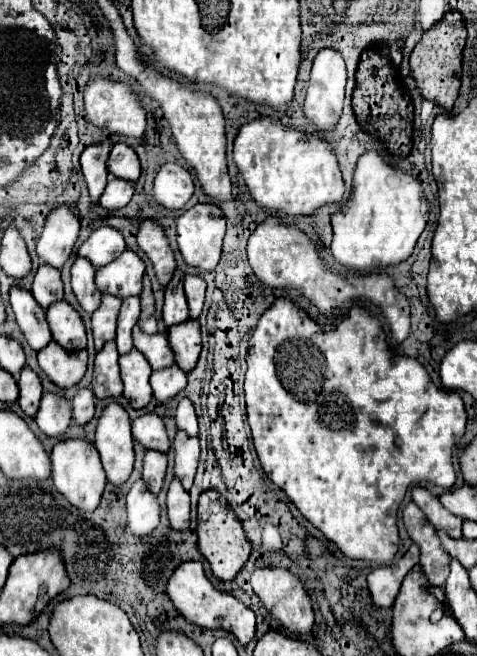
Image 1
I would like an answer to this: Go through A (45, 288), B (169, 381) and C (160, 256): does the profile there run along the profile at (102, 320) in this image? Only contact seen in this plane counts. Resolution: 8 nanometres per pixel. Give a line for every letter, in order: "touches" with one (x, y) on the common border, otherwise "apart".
A: apart
B: apart
C: apart

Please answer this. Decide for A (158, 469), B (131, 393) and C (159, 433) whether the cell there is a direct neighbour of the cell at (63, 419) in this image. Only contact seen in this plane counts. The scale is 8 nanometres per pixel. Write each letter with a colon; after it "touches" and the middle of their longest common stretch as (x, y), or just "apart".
A: apart
B: apart
C: apart

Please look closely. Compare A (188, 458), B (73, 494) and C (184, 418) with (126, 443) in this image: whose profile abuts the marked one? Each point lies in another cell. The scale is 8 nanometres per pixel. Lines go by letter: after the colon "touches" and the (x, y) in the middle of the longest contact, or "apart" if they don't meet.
A: apart
B: touches (100, 461)
C: apart

